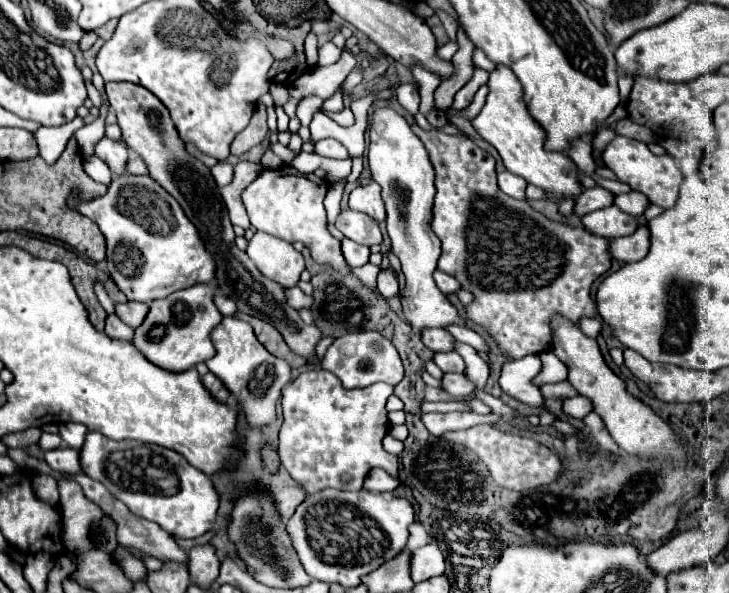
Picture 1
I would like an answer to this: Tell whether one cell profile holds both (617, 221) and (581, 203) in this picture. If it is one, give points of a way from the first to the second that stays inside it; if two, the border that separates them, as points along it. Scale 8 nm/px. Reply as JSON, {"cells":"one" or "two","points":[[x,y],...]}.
{"cells":"two","points":[[582,217],[595,210],[612,206],[614,203]]}

